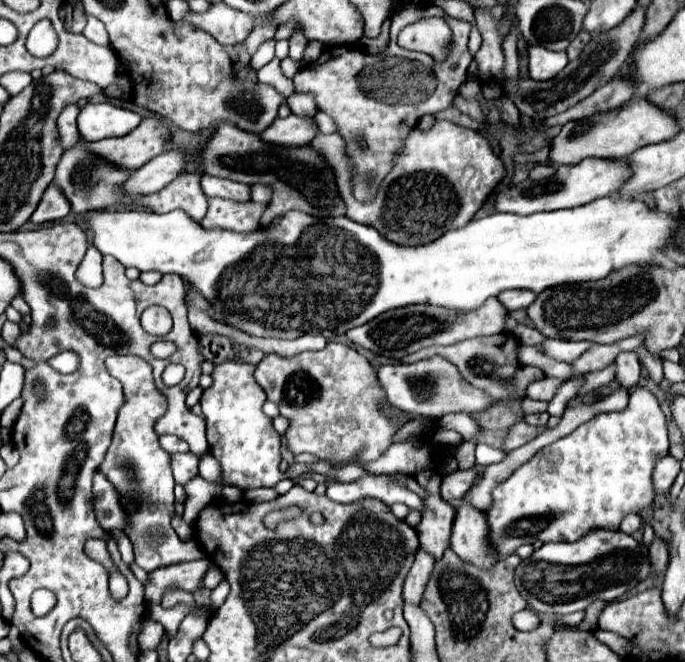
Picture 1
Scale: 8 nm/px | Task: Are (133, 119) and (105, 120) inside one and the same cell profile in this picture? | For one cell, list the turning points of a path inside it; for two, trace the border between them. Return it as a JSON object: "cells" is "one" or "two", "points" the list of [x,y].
{"cells":"one","points":[[119,118]]}

